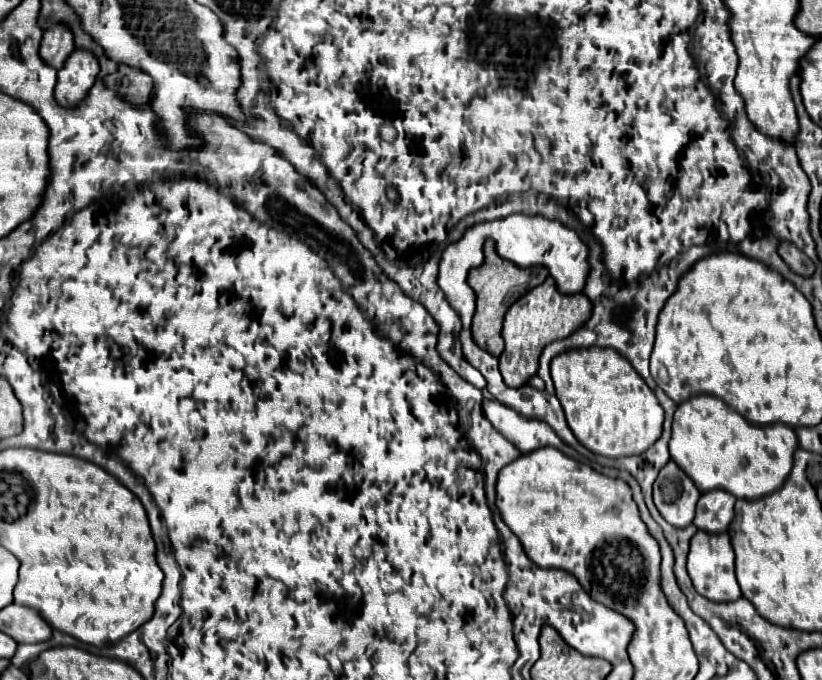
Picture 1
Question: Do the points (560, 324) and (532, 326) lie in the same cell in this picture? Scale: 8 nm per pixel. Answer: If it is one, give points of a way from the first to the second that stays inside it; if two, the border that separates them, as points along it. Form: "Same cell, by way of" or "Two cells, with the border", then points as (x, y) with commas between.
Same cell, by way of (546, 327)

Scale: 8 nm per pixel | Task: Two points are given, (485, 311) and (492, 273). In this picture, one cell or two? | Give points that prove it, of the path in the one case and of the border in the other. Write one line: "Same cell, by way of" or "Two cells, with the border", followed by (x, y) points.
Same cell, by way of (494, 285)

